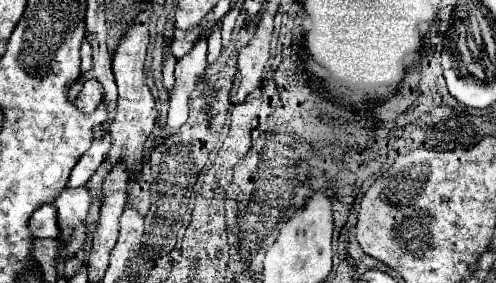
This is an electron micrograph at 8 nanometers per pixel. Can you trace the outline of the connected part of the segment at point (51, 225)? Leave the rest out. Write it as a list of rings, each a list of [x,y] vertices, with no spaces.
[[[43,205],[39,207],[33,217],[31,217],[31,233],[35,237],[51,237],[57,239],[59,237],[59,225],[57,225],[57,209],[55,205]]]

